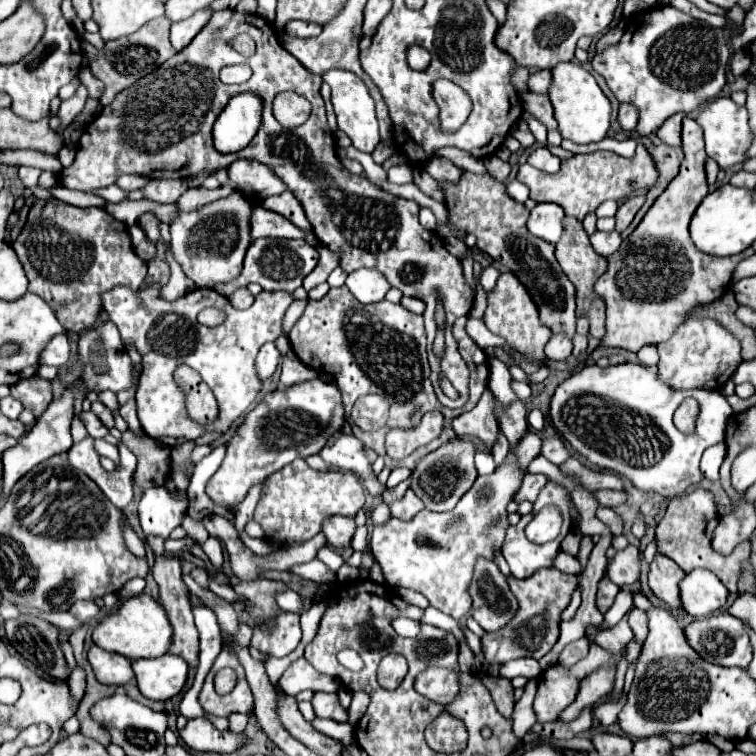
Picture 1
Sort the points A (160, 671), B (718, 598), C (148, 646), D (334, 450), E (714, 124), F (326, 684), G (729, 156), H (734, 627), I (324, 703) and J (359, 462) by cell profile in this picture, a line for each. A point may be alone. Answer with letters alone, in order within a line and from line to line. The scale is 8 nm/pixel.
A
B
C
D J
E G
F
H
I

